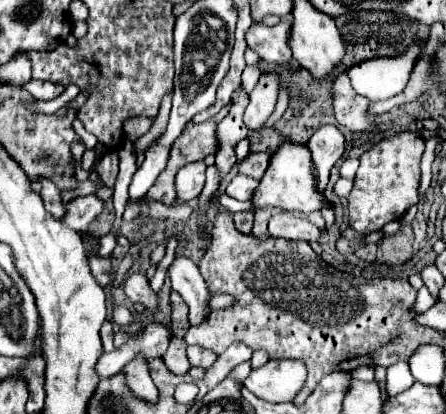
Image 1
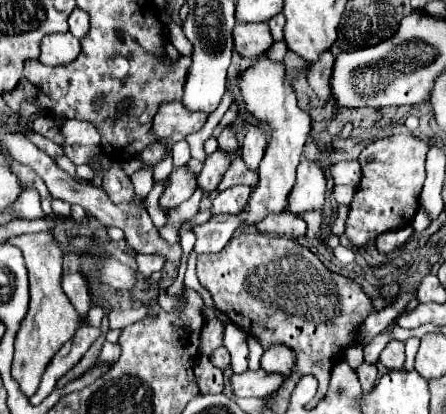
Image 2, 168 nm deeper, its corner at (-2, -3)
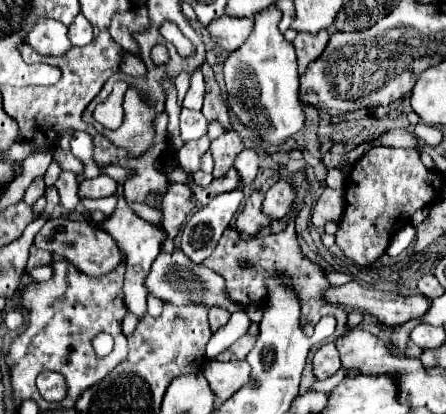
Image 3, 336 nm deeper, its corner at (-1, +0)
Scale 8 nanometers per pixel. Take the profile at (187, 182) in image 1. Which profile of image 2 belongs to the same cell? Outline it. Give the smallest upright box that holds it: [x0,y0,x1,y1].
[198,149,240,193]

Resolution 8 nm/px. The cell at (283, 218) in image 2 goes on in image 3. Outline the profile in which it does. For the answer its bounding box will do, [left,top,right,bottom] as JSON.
[237,192,273,236]

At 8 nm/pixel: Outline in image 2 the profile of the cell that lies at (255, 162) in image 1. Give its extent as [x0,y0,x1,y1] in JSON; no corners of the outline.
[218,159,258,191]

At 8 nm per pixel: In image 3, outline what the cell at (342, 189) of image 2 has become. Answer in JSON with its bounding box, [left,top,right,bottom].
[327,168,345,190]

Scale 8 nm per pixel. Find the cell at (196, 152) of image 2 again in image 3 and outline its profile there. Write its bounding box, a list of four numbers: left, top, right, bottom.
[177,136,209,172]

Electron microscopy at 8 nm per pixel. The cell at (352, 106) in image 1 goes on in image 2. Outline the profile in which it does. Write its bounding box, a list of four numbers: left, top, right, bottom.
[306,51,334,105]

